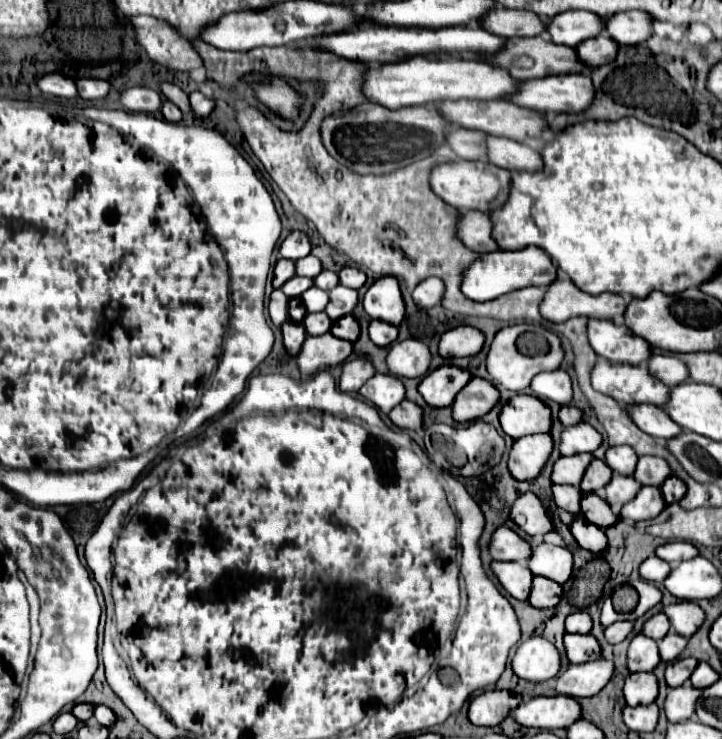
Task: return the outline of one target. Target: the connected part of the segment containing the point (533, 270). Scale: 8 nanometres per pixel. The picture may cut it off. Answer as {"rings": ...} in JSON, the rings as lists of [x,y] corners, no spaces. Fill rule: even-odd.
{"rings":[[[523,248],[515,252],[495,250],[489,254],[481,254],[477,260],[473,260],[467,268],[463,268],[461,276],[461,292],[475,302],[487,302],[519,288],[549,286],[557,278],[557,268],[549,260],[549,256],[539,248]]]}

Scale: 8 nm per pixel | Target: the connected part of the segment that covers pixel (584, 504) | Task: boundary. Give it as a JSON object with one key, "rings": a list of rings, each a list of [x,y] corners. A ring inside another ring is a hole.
{"rings":[[[587,492],[581,496],[581,512],[591,524],[597,524],[601,528],[607,528],[619,520],[619,516],[611,512],[609,504],[605,504],[605,500],[595,492]]]}

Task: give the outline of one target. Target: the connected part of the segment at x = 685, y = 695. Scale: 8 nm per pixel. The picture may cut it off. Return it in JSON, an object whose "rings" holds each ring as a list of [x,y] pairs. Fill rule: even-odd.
{"rings":[[[689,680],[677,688],[669,688],[667,698],[665,698],[667,720],[669,722],[683,722],[683,720],[693,718],[695,702],[697,702],[699,694],[701,694],[701,690],[693,688]]]}

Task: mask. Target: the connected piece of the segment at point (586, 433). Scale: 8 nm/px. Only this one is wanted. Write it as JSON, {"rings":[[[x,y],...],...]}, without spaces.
{"rings":[[[579,422],[575,426],[567,426],[561,432],[561,456],[573,456],[579,452],[593,452],[601,444],[601,434],[589,426],[587,422]]]}

